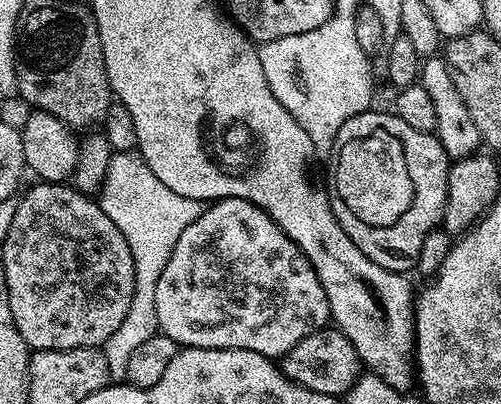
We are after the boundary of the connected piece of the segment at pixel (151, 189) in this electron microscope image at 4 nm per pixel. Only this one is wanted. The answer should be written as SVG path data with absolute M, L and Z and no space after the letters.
M137 152L114 153L108 163L106 178L100 190L100 204L104 215L120 227L120 235L128 243L132 251L134 264L134 294L132 303L128 303L128 315L120 322L120 327L112 331L107 339L104 352L108 359L110 381L122 383L126 381L128 362L136 352L136 347L148 343L159 332L156 319L156 283L160 283L160 275L164 275L164 267L168 267L168 259L172 259L172 251L176 247L176 239L184 235L184 227L196 220L203 211L203 202L196 199L184 199L184 195L176 195L176 191L168 191L156 175L144 163Z

